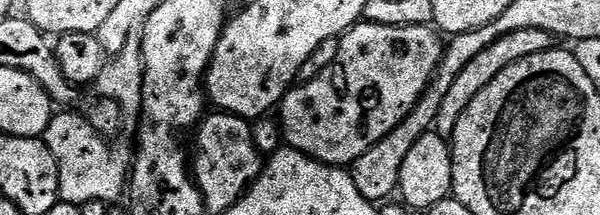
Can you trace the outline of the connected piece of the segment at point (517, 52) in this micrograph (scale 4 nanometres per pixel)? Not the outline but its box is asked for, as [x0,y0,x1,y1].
[435,28,553,136]

